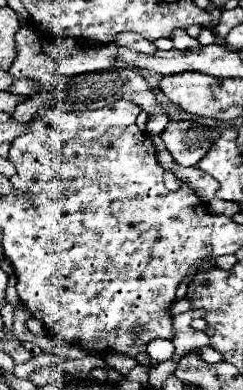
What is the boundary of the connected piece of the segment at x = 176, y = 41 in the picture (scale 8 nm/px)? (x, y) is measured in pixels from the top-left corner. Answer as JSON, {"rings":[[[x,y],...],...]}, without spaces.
{"rings":[[[175,30],[175,32],[171,32],[169,38],[173,40],[173,46],[179,50],[199,50],[201,48],[201,44],[195,38],[191,38],[187,34],[187,30]]]}

